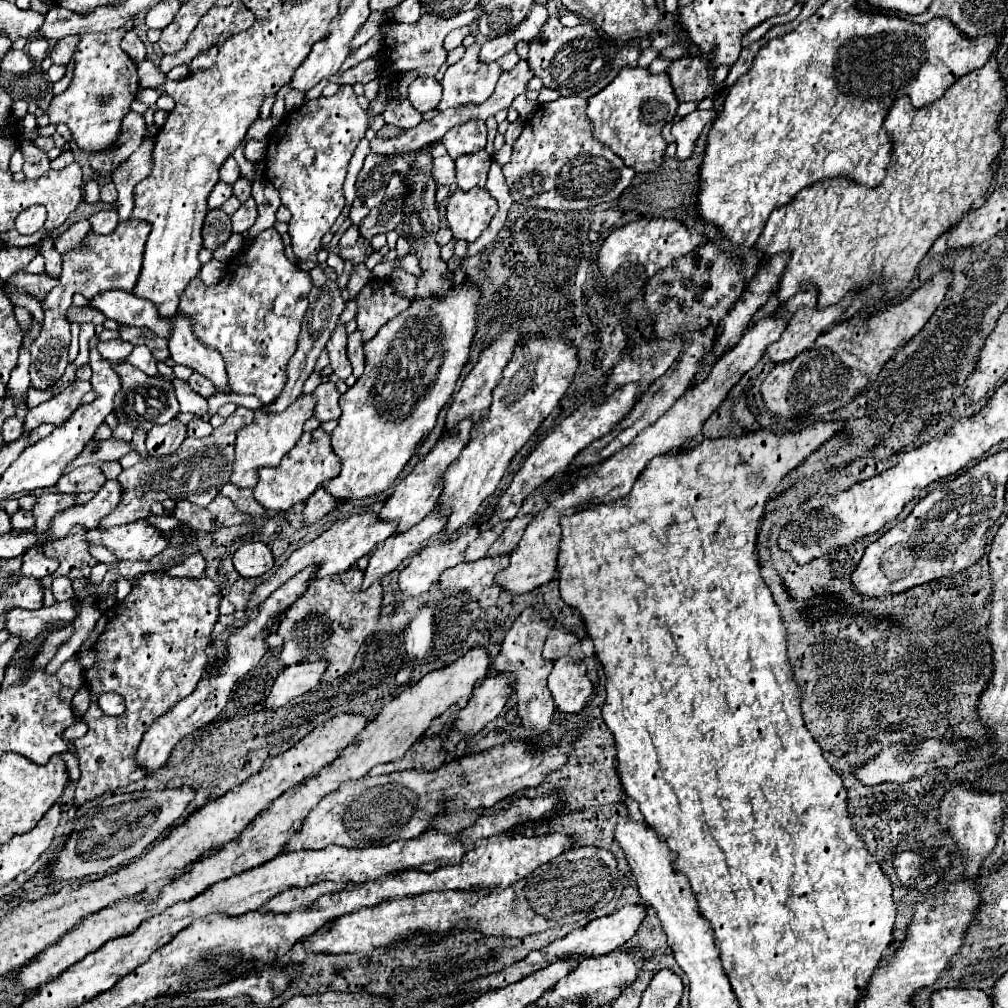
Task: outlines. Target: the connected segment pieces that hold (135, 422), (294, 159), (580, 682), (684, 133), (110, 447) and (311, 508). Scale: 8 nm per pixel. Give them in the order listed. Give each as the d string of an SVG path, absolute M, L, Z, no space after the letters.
M129 362L117 364L115 372L119 374L119 380L121 380L121 390L115 396L115 416L119 422L129 424L131 428L149 430L153 424L167 424L169 420L173 420L179 414L179 402L173 394L171 378L167 380L163 376L159 376L159 378L145 376L145 372L131 366Z
M341 86L335 96L325 98L319 96L317 100L307 102L311 108L299 108L287 114L285 122L279 124L269 140L269 150L267 150L267 178L269 182L279 190L283 206L287 206L293 214L289 222L289 236L291 236L291 246L297 256L297 268L303 272L311 272L319 262L317 254L323 248L321 238L331 230L333 222L339 218L345 198L343 198L343 182L347 174L349 160L361 142L361 138L367 132L367 112L359 106L357 96L353 92L353 86Z
M559 658L549 676L549 690L555 706L563 714L579 714L593 694L593 684L587 678L587 666L581 660Z
M695 110L693 114L681 118L677 124L673 124L671 134L677 142L677 158L687 160L693 154L695 142L701 136L707 122L715 118L715 110Z
M115 438L109 440L89 440L89 444L83 448L83 452L65 468L65 472L71 472L77 466L101 466L103 462L111 462L111 460L119 460L123 454L131 452L131 446L125 442L119 442Z
M317 488L315 494L305 502L305 510L303 510L303 520L305 524L313 524L317 520L321 520L323 516L327 516L333 508L337 506L337 498L333 498L325 488Z

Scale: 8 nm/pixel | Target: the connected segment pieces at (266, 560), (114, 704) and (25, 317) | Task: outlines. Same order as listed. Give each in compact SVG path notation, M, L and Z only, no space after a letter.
M249 542L235 552L233 564L243 578L257 578L273 568L275 558L263 542Z
M114 692L101 694L98 704L108 716L119 716L125 712L125 702Z
M17 306L17 308L15 308L15 318L17 318L17 322L19 322L19 326L21 326L21 330L23 330L23 332L25 332L25 330L29 330L29 324L31 324L33 314L31 314L27 308Z

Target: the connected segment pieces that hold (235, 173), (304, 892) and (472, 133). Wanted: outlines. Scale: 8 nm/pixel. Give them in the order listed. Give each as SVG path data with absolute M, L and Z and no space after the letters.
M229 158L223 166L221 166L221 180L227 184L235 184L235 180L239 178L239 166L235 162L235 158Z
M319 882L309 888L289 888L281 892L281 896L271 898L267 904L261 906L263 912L291 912L303 906L311 906L315 902L315 896L337 892L343 884L337 882Z
M469 120L463 126L451 128L443 138L441 144L449 152L453 160L457 160L461 154L473 154L485 148L485 138L487 138L487 128L483 120Z

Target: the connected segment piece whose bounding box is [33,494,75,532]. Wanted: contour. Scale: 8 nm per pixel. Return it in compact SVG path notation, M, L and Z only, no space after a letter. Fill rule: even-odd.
M43 494L37 498L37 504L33 508L33 516L37 520L37 532L45 532L49 528L49 520L57 512L63 512L65 508L75 506L75 494Z

